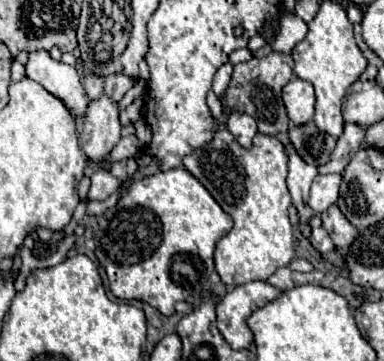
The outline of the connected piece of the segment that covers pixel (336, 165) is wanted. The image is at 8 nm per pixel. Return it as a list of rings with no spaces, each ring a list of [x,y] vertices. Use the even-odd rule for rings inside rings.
[[[344,124],[344,132],[338,138],[336,148],[332,150],[332,156],[328,160],[328,164],[322,164],[318,168],[320,174],[330,174],[330,172],[344,172],[344,166],[348,166],[350,158],[356,154],[356,150],[362,146],[364,140],[364,130],[356,124]]]

